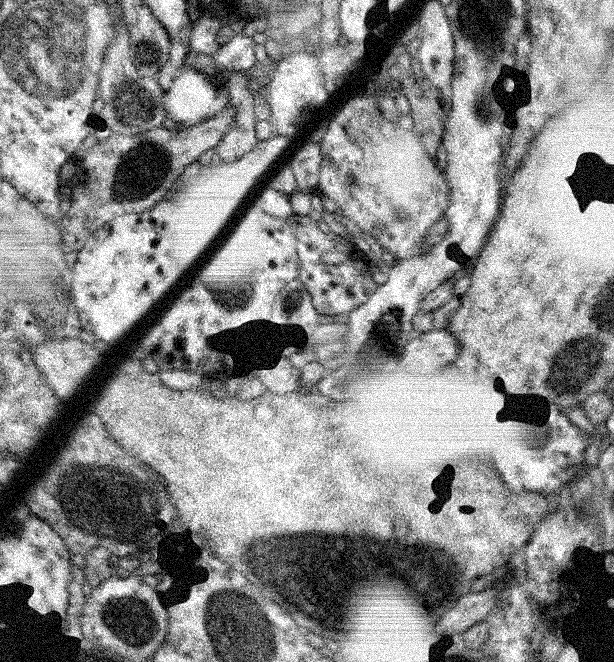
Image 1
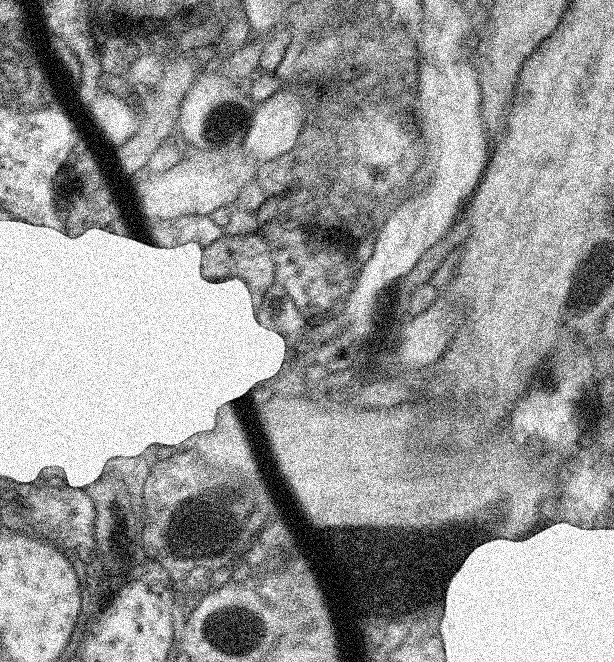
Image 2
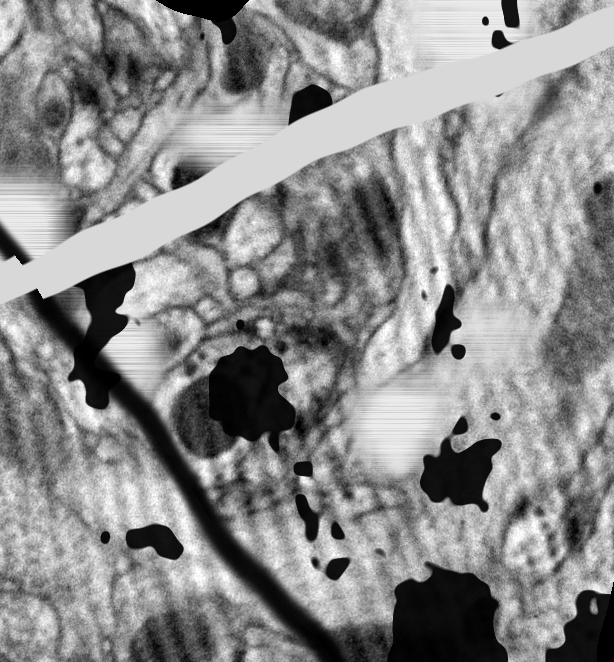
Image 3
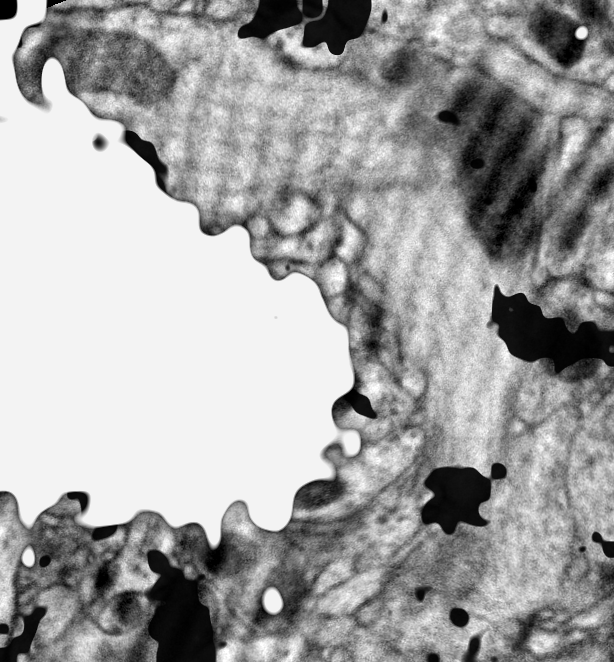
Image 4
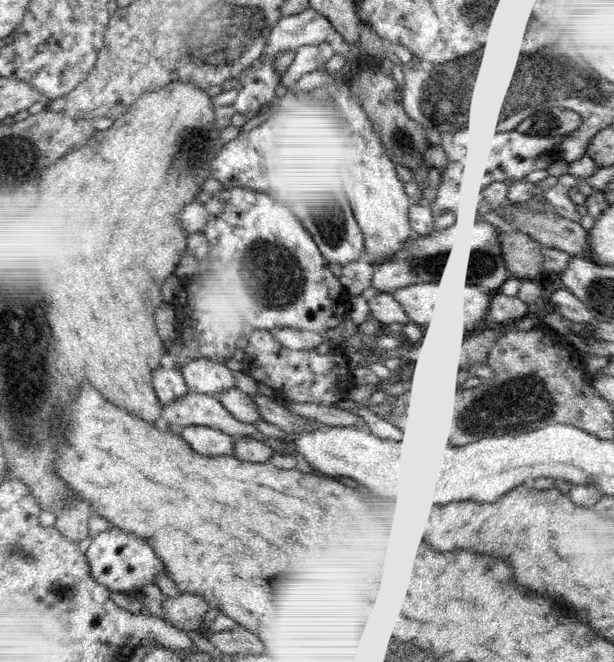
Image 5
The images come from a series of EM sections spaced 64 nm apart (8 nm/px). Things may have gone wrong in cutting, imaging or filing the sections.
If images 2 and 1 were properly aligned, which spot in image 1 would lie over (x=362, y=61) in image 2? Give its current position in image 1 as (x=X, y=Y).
(x=387, y=81)

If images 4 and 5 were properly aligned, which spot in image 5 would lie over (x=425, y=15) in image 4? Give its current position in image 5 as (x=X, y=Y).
(x=18, y=546)

